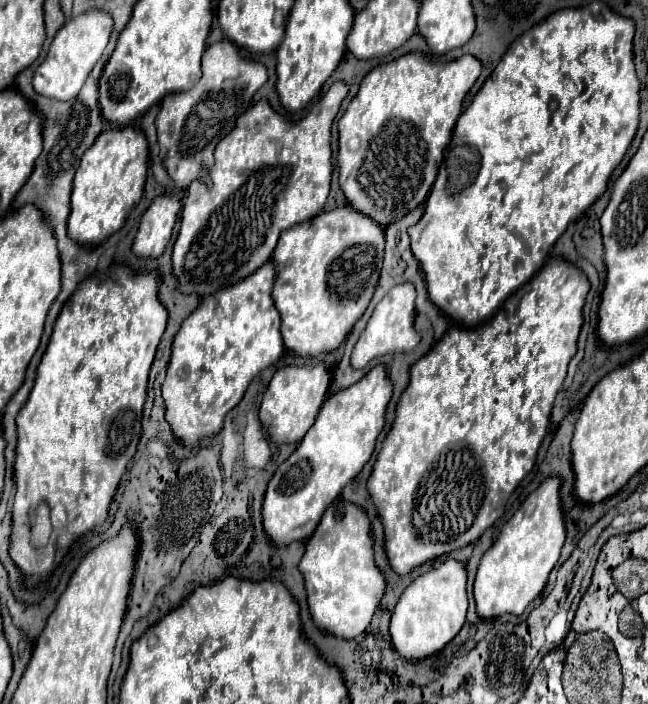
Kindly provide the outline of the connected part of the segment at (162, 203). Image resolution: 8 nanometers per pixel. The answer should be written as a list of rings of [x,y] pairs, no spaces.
[[[170,193],[160,195],[152,201],[148,211],[142,215],[138,233],[134,237],[132,243],[134,255],[144,259],[156,259],[164,253],[172,237],[172,229],[178,219],[180,207],[182,207],[180,199]]]

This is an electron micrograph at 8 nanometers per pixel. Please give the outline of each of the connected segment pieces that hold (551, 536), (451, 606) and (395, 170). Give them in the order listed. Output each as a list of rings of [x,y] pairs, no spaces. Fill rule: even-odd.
[[[548,477],[542,481],[542,485],[526,497],[520,509],[502,527],[492,547],[484,553],[474,581],[474,599],[482,619],[500,617],[506,613],[522,615],[524,609],[542,593],[566,539],[558,495],[560,485],[562,481],[558,477]]]
[[[446,559],[440,567],[414,579],[398,599],[390,619],[390,635],[394,649],[400,651],[402,659],[410,659],[414,663],[438,653],[462,629],[466,621],[466,611],[466,569],[460,561]]]
[[[406,53],[386,65],[374,67],[360,83],[356,97],[338,121],[338,169],[340,187],[348,203],[360,213],[386,227],[412,209],[424,203],[438,167],[444,157],[444,149],[450,143],[452,129],[462,111],[462,99],[480,75],[480,61],[472,55],[462,55],[450,63],[432,63],[420,53]]]

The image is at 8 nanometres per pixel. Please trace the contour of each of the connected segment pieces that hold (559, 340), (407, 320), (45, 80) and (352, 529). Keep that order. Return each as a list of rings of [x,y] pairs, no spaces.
[[[556,257],[550,259],[532,279],[530,283],[524,283],[514,295],[510,295],[510,299],[506,299],[506,303],[502,305],[500,313],[490,321],[484,323],[476,329],[462,329],[462,327],[452,327],[448,329],[448,333],[432,347],[432,351],[428,355],[424,355],[422,359],[418,359],[410,371],[410,383],[408,387],[402,391],[398,405],[396,405],[396,417],[394,423],[382,443],[382,449],[376,457],[372,475],[368,479],[368,493],[372,497],[372,503],[378,509],[378,515],[382,519],[384,525],[384,535],[386,535],[386,557],[388,557],[388,565],[398,573],[398,575],[406,575],[410,573],[414,567],[432,561],[440,555],[446,555],[454,549],[472,545],[474,541],[478,541],[478,537],[504,513],[506,501],[512,495],[512,491],[520,485],[520,481],[530,473],[530,469],[534,467],[536,461],[536,453],[538,447],[548,431],[548,423],[550,423],[550,411],[552,411],[552,403],[558,395],[558,391],[562,389],[562,383],[566,379],[566,371],[568,371],[568,363],[576,353],[576,343],[578,343],[578,335],[580,335],[580,327],[582,327],[582,307],[588,295],[590,283],[586,279],[586,275],[572,263]]]
[[[402,283],[384,295],[384,299],[376,305],[372,317],[368,319],[366,329],[362,331],[354,347],[354,353],[352,353],[354,369],[362,369],[374,357],[382,357],[388,353],[408,353],[418,345],[420,335],[414,329],[414,299],[416,299],[416,291],[412,283]]]
[[[96,9],[70,19],[56,33],[46,59],[40,63],[40,67],[36,69],[36,73],[32,77],[34,91],[38,95],[44,95],[44,97],[50,97],[56,101],[74,99],[74,95],[78,95],[84,79],[88,77],[88,73],[92,71],[92,67],[96,65],[100,55],[104,53],[110,31],[112,31],[112,17],[108,13],[100,13]]]
[[[338,499],[324,511],[316,531],[306,541],[300,571],[306,581],[310,615],[316,627],[342,639],[354,639],[366,631],[380,605],[386,581],[374,563],[370,521],[360,507]]]

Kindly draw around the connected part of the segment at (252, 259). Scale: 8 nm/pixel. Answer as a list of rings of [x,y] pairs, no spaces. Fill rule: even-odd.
[[[334,83],[328,93],[318,103],[314,103],[308,115],[300,123],[292,125],[292,129],[284,119],[270,121],[276,111],[272,111],[268,101],[262,99],[250,107],[250,111],[238,119],[238,127],[234,127],[234,131],[226,135],[222,143],[218,143],[214,151],[216,163],[210,169],[212,187],[206,187],[204,183],[192,183],[184,197],[182,227],[172,253],[172,273],[178,279],[178,289],[182,293],[206,297],[242,281],[270,261],[270,255],[284,229],[308,221],[322,211],[330,193],[332,177],[330,127],[346,93],[348,87],[344,83]],[[272,123],[276,127],[274,133],[270,129]]]

